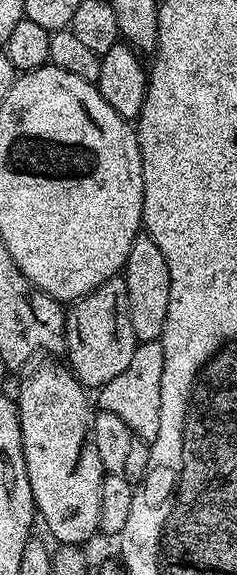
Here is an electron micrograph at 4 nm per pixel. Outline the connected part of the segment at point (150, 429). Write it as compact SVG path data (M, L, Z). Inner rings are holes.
M144 340L136 343L129 366L117 374L108 384L98 389L98 407L109 414L117 414L129 426L138 439L152 441L161 430L161 370L165 370L163 345L159 340Z

